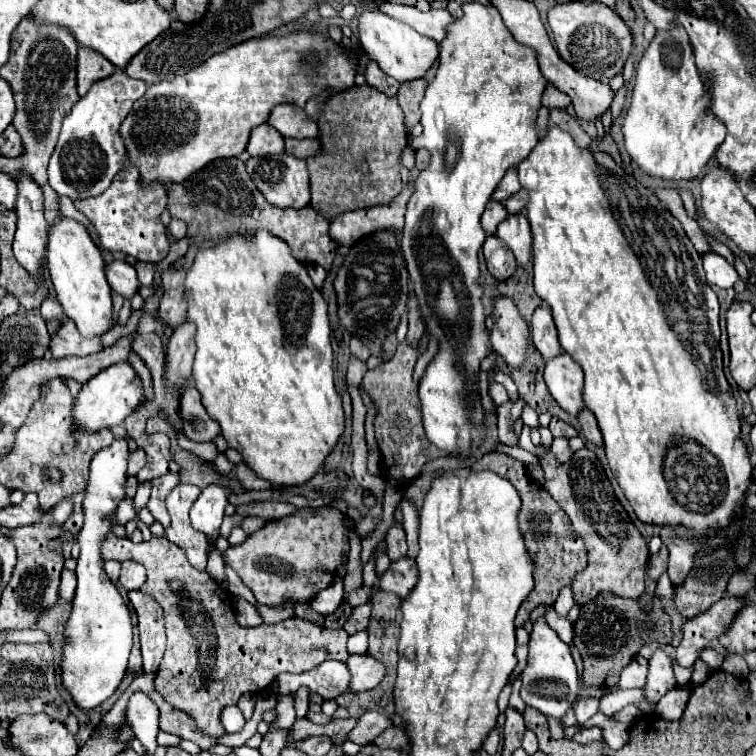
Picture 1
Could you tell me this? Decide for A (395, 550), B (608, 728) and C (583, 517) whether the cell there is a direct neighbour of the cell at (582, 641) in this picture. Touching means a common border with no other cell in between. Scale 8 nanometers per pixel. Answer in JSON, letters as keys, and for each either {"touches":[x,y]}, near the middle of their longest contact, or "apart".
{"A":"apart","B":"apart","C":{"touches":[614,593]}}

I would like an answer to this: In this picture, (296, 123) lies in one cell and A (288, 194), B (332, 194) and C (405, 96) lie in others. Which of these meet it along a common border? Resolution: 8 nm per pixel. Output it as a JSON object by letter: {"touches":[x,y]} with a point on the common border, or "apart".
{"A":"apart","B":{"touches":[318,129]},"C":"apart"}

